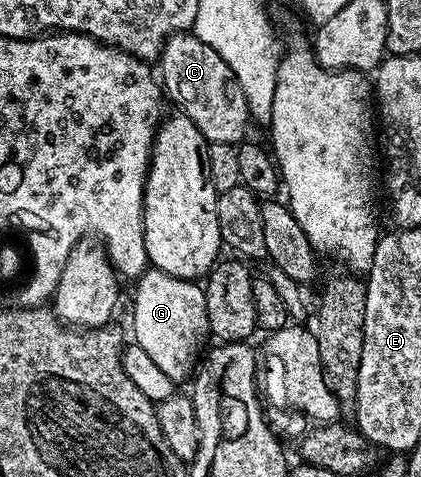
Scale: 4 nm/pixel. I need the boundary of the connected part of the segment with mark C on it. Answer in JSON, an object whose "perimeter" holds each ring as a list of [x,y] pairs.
{"perimeter":[[[183,31],[167,38],[159,57],[159,74],[168,96],[187,118],[193,120],[209,144],[229,143],[239,145],[246,139],[247,126],[251,124],[248,101],[237,83],[233,70],[194,33]]]}

